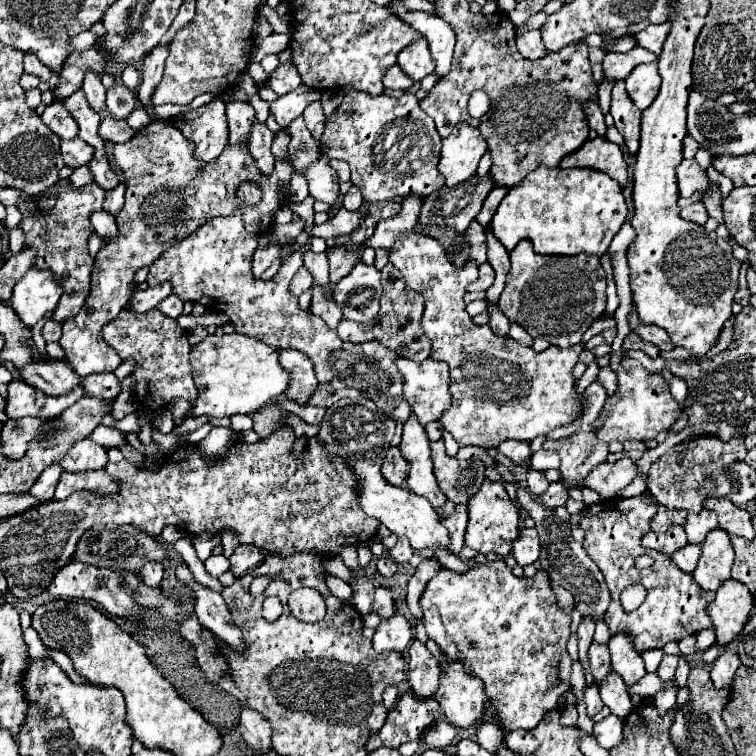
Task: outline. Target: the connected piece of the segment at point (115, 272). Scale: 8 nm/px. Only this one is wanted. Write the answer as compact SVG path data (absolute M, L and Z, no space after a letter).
M156 120L156 124L149 126L138 130L128 142L114 146L114 164L124 176L126 184L126 202L116 220L120 236L114 242L106 242L96 254L90 296L78 316L62 324L64 332L60 346L80 376L112 372L122 362L118 354L102 340L100 330L108 320L116 318L116 314L130 300L130 286L138 268L152 266L152 262L156 262L156 258L168 246L182 242L200 226L204 226L204 222L216 216L230 216L236 208L234 190L244 180L254 180L264 190L260 204L248 210L244 218L246 230L256 236L268 232L274 226L274 212L282 208L282 200L290 196L292 166L286 158L276 158L274 170L264 174L256 166L248 144L240 142L228 144L220 158L214 158L212 162L200 162L192 158L192 142L180 134L180 128L176 128L172 120Z

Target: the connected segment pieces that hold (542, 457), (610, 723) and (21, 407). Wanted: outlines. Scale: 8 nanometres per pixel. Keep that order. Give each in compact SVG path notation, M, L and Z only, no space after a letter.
M538 450L536 454L532 454L532 468L534 470L550 470L550 468L558 468L560 466L560 458L556 452L552 450Z
M610 714L604 720L596 722L594 724L594 738L606 750L618 746L622 742L622 720L618 716Z
M10 382L8 384L8 404L6 404L6 416L16 418L56 418L62 414L68 406L72 406L82 396L82 386L68 392L66 396L46 396L42 390L36 390L34 386L28 386L26 382Z

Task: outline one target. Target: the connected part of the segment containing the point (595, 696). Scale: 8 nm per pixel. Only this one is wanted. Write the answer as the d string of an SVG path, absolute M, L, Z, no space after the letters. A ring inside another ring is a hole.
M588 688L586 694L584 694L584 702L586 702L586 714L588 716L594 716L602 710L604 702L600 700L600 694L598 694L598 688Z

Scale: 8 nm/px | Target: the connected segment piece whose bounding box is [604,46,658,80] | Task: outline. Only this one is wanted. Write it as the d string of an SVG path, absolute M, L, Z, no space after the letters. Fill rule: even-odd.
M634 46L632 50L618 54L618 52L608 52L604 58L604 76L608 80L622 80L630 74L630 70L642 62L652 62L658 56L652 54L650 50L644 50L642 46Z

